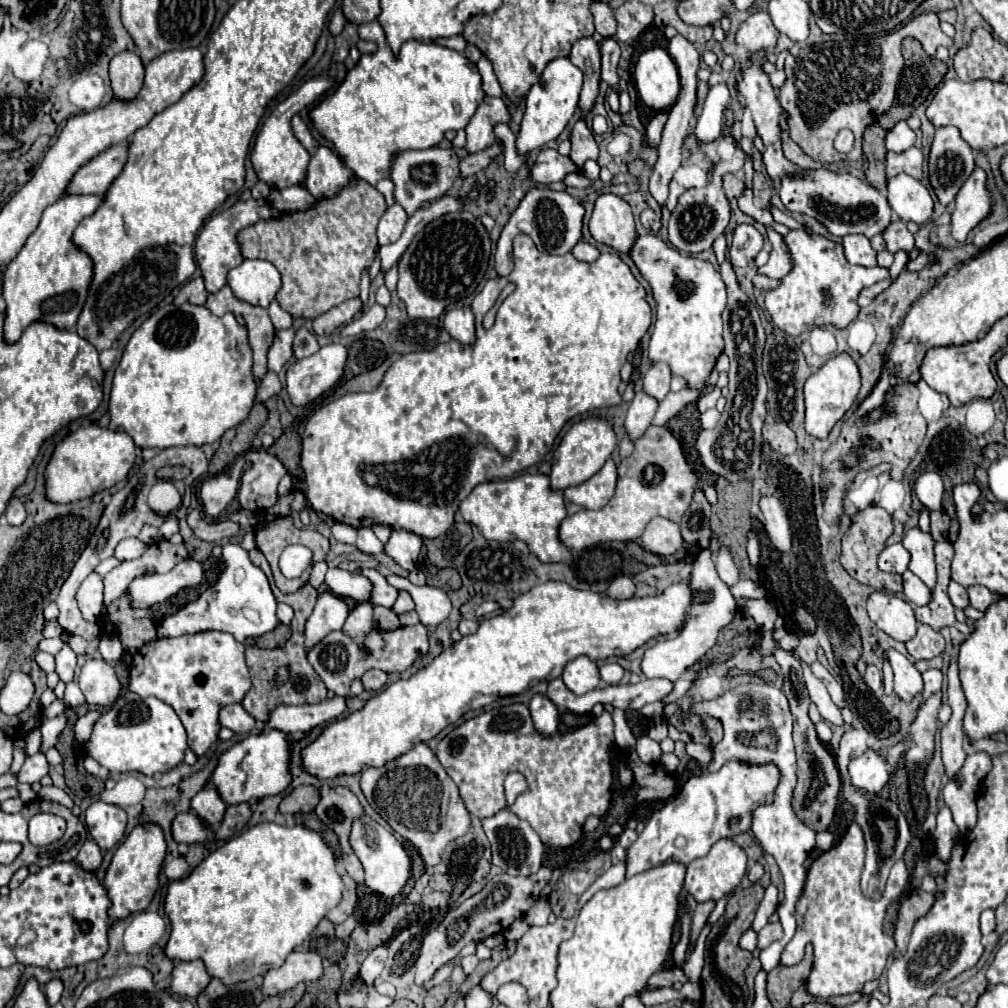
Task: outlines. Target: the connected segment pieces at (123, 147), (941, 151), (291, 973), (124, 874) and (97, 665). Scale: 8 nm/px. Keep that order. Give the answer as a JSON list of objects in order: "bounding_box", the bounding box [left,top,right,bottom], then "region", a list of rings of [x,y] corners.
[{"bounding_box":[68,141,128,195],"region":[[[128,141],[118,143],[104,153],[96,155],[78,173],[72,177],[68,185],[68,193],[74,195],[100,195],[112,185],[112,181],[122,173],[128,161]]]},{"bounding_box":[930,125,974,205],"region":[[[952,125],[936,129],[930,151],[930,183],[934,189],[946,189],[946,205],[974,169],[974,149],[960,137],[960,131]]]},{"bounding_box":[262,951,322,997],"region":[[[294,951],[278,969],[270,969],[264,977],[262,993],[266,997],[294,989],[298,983],[314,983],[322,977],[322,959],[314,951]]]},{"bounding_box":[104,823,166,919],"region":[[[144,823],[132,829],[132,833],[122,841],[118,851],[114,853],[104,879],[104,885],[108,889],[108,899],[112,901],[110,909],[112,919],[124,919],[132,913],[144,911],[150,905],[158,889],[158,873],[164,857],[166,857],[166,839],[160,825]]]},{"bounding_box":[78,659,120,707],"region":[[[104,659],[86,661],[78,683],[88,705],[108,707],[120,693],[120,681],[114,673],[114,667],[108,665]]]}]

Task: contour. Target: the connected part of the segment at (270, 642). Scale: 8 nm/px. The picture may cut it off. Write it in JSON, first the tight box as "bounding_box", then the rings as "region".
{"bounding_box":[254,623,292,647],"region":[[[278,623],[274,631],[270,631],[270,633],[262,635],[262,637],[258,637],[254,643],[256,643],[258,647],[280,647],[280,645],[284,645],[284,643],[288,641],[290,635],[292,635],[290,627]]]}

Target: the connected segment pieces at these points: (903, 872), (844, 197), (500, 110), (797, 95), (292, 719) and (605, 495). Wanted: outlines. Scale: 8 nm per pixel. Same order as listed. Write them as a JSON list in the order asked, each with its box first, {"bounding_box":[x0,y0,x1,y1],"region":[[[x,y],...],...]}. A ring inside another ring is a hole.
[{"bounding_box":[792,823,910,999],"region":[[[852,823],[838,845],[826,853],[820,853],[812,861],[804,891],[796,901],[796,935],[792,941],[798,941],[802,947],[808,943],[814,947],[814,965],[806,977],[806,991],[818,999],[862,991],[866,981],[882,975],[886,961],[894,951],[894,937],[884,935],[882,923],[888,907],[904,895],[910,883],[910,873],[900,859],[890,869],[890,877],[880,901],[870,901],[860,889],[864,855],[864,833],[856,823]]]},{"bounding_box":[780,169,892,239],"region":[[[828,169],[804,171],[798,175],[784,177],[782,187],[780,187],[780,199],[788,211],[806,213],[818,219],[836,237],[860,233],[870,239],[882,233],[892,223],[892,209],[884,193],[880,193],[876,187],[872,187],[870,183],[854,175],[834,173]]]},{"bounding_box":[464,97,512,153],"region":[[[484,97],[478,111],[474,113],[474,117],[470,119],[470,123],[464,129],[466,131],[466,145],[464,145],[466,151],[476,153],[476,151],[482,151],[488,145],[492,145],[496,141],[494,127],[498,123],[510,123],[510,121],[512,121],[512,115],[510,115],[510,109],[504,99]]]},{"bounding_box":[780,13,952,165],"region":[[[924,13],[918,15],[912,23],[906,23],[904,27],[900,27],[898,31],[892,31],[888,35],[882,35],[878,39],[870,39],[866,43],[860,41],[826,41],[826,43],[816,43],[816,45],[806,45],[800,49],[800,55],[796,57],[796,65],[794,65],[794,73],[792,77],[786,79],[786,83],[780,87],[780,105],[784,109],[784,113],[788,115],[788,135],[794,143],[798,143],[798,147],[812,157],[814,161],[828,165],[828,163],[838,163],[838,161],[862,161],[862,133],[868,125],[876,123],[876,119],[880,115],[884,115],[888,109],[892,109],[894,99],[896,99],[896,83],[900,79],[902,67],[904,67],[904,57],[900,53],[900,45],[902,39],[906,37],[914,37],[922,43],[922,49],[934,57],[936,49],[940,45],[944,47],[952,47],[952,39],[948,35],[942,33],[940,23],[938,23],[938,15],[936,13]],[[840,129],[850,129],[856,137],[854,141],[854,149],[846,155],[838,153],[834,149],[834,137],[838,135]]]},{"bounding_box":[268,695,346,735],"region":[[[334,695],[316,705],[280,705],[270,713],[268,727],[280,729],[288,735],[308,733],[310,729],[340,717],[346,711],[346,697]]]},{"bounding_box":[564,459,616,509],"region":[[[608,459],[606,465],[594,477],[590,477],[580,485],[564,489],[564,497],[586,509],[602,509],[614,495],[614,487],[616,487],[616,465],[612,459]]]}]

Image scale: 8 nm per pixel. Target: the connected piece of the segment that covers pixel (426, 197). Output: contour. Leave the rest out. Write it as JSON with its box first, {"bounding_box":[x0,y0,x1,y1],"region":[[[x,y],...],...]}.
{"bounding_box":[390,147,460,215],"region":[[[432,147],[432,149],[424,149],[424,151],[412,151],[412,153],[400,153],[400,157],[394,161],[390,177],[394,183],[396,203],[400,203],[406,209],[406,213],[412,215],[424,203],[436,201],[436,199],[446,195],[446,191],[452,187],[452,183],[460,177],[458,157],[452,149],[442,149],[442,147]]]}

